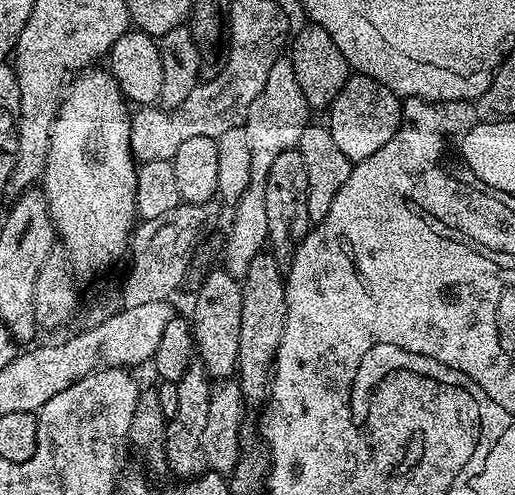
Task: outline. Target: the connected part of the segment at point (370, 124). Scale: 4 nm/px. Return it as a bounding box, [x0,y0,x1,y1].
[329,73,403,164]

